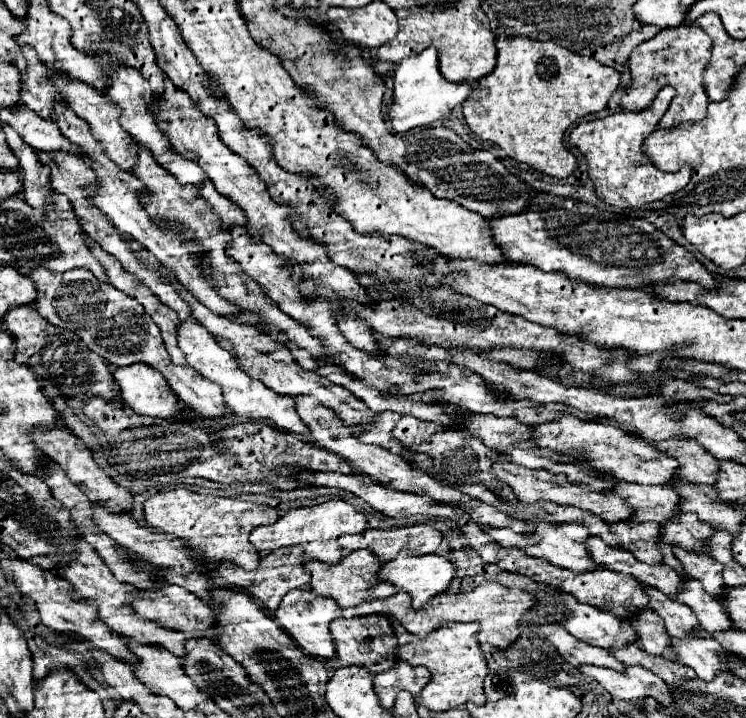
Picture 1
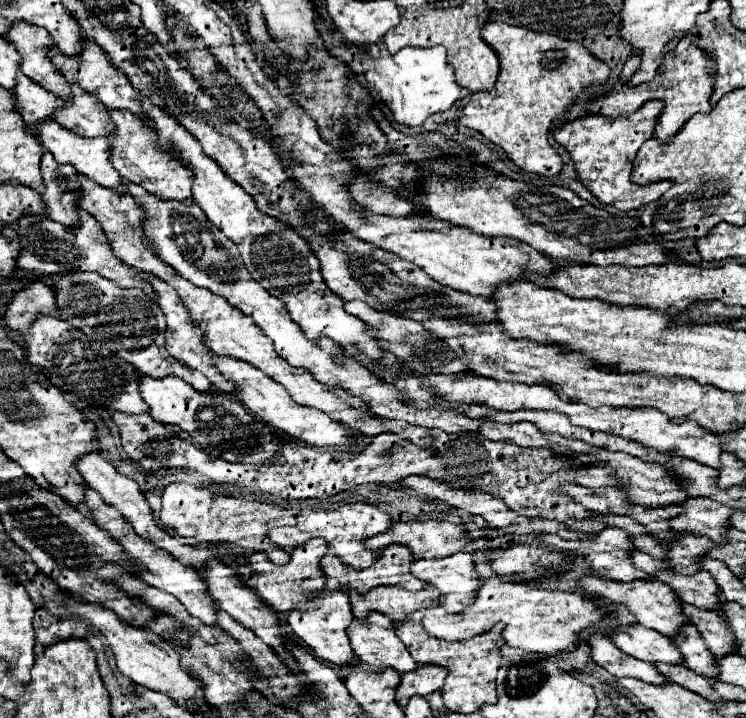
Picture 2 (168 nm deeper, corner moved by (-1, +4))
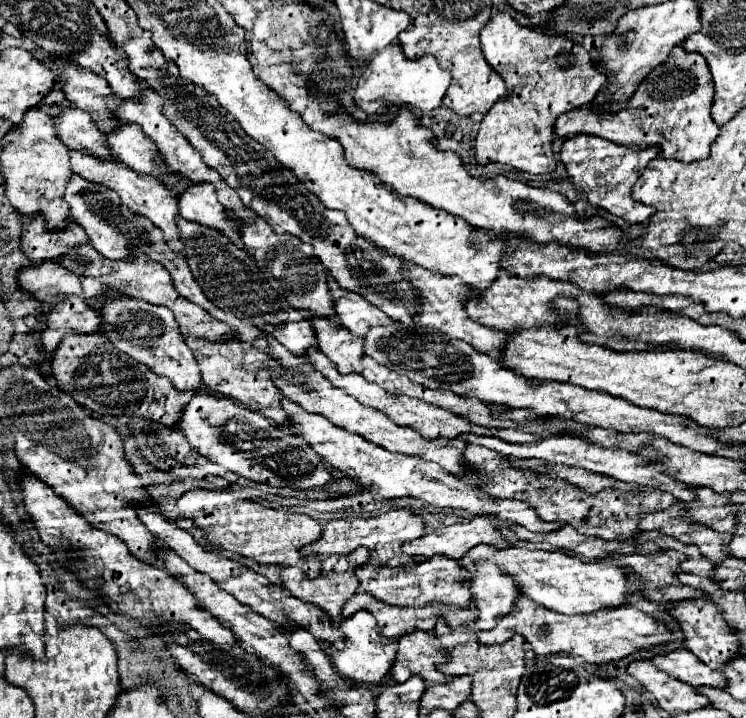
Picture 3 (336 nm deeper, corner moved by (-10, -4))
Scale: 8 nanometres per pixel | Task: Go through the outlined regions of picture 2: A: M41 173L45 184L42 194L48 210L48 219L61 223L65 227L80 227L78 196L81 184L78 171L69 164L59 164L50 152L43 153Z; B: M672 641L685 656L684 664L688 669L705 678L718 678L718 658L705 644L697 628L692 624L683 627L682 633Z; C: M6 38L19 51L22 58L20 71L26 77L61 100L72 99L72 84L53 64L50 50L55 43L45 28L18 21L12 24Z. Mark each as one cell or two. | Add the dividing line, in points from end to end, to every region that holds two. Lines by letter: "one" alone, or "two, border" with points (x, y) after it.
A: one
B: one
C: one

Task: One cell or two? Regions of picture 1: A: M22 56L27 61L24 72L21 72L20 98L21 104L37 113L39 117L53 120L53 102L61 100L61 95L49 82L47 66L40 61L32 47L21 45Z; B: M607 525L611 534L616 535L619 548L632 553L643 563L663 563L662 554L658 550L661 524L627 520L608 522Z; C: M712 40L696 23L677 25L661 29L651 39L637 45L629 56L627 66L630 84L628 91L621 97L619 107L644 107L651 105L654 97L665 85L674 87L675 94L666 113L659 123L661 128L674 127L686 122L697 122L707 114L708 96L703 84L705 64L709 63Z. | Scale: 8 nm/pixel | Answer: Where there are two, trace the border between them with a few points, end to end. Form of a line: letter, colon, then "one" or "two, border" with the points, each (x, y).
A: one
B: one
C: one

